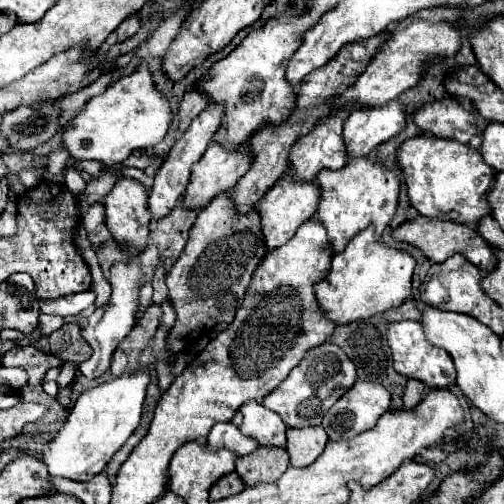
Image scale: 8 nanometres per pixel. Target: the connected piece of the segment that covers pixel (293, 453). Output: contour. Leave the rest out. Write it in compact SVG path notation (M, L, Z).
M321 427L313 429L287 429L287 453L293 467L311 465L325 449L327 435Z

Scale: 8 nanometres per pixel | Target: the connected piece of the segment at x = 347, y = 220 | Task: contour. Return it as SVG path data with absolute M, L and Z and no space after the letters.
M353 157L339 171L323 169L315 181L319 185L321 199L317 205L315 219L327 229L327 239L333 253L341 253L347 243L369 225L375 225L375 237L381 237L383 229L395 215L399 179L395 177L395 173L379 165L373 157Z

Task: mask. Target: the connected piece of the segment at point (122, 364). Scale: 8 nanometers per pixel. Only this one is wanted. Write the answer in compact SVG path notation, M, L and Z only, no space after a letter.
M117 349L117 351L113 353L111 375L113 375L113 377L119 377L119 375L123 375L123 373L125 373L125 367L127 367L127 355L125 355L121 349Z

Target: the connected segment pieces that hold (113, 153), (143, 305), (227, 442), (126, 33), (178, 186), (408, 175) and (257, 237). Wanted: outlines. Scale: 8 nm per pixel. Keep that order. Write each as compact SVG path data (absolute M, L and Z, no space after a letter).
M141 63L133 75L121 77L119 81L111 83L105 93L93 97L83 111L65 125L61 143L63 149L67 149L77 161L93 159L103 165L113 165L125 161L135 149L147 149L159 143L165 137L169 123L169 99L155 89L147 65Z
M149 282L141 287L139 292L139 308L136 314L136 322L142 317L147 307L152 303L153 287Z
M217 423L209 437L207 437L207 449L209 451L219 451L219 449L229 449L237 457L249 455L257 449L255 441L249 441L233 423Z
M133 15L133 17L125 19L125 21L117 27L117 39L119 39L119 41L125 41L125 39L133 37L133 35L139 31L139 27L141 27L141 17L139 17L139 15Z
M209 105L205 109L205 113L201 113L193 123L191 127L177 139L177 143L171 147L169 155L165 157L163 165L159 167L159 171L155 173L155 183L153 183L153 191L149 191L149 211L153 215L153 219L161 219L165 217L173 207L175 203L179 201L179 197L185 193L185 187L189 183L189 177L191 177L191 167L203 157L205 149L209 147L209 143L213 141L213 135L215 131L219 129L219 121L221 121L221 105Z
M419 135L401 143L397 151L397 165L403 171L411 207L415 207L419 215L467 225L489 215L485 195L493 183L495 171L481 159L479 151L469 149L459 141Z
M231 191L221 193L199 211L195 225L189 231L185 249L165 277L169 303L177 313L167 337L167 349L171 355L182 352L189 343L195 341L195 337L203 335L215 325L233 321L235 311L243 305L251 275L263 257L265 245L259 213L251 211L249 215L239 215L231 201Z

